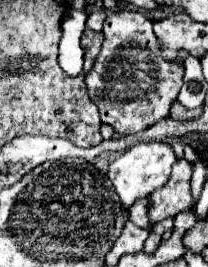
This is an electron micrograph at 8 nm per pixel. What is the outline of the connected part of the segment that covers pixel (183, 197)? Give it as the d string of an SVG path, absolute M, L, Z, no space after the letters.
M186 158L176 160L172 166L170 180L148 198L148 220L150 226L164 218L174 218L180 212L186 212L192 206L192 192L190 192L190 176L192 164Z

